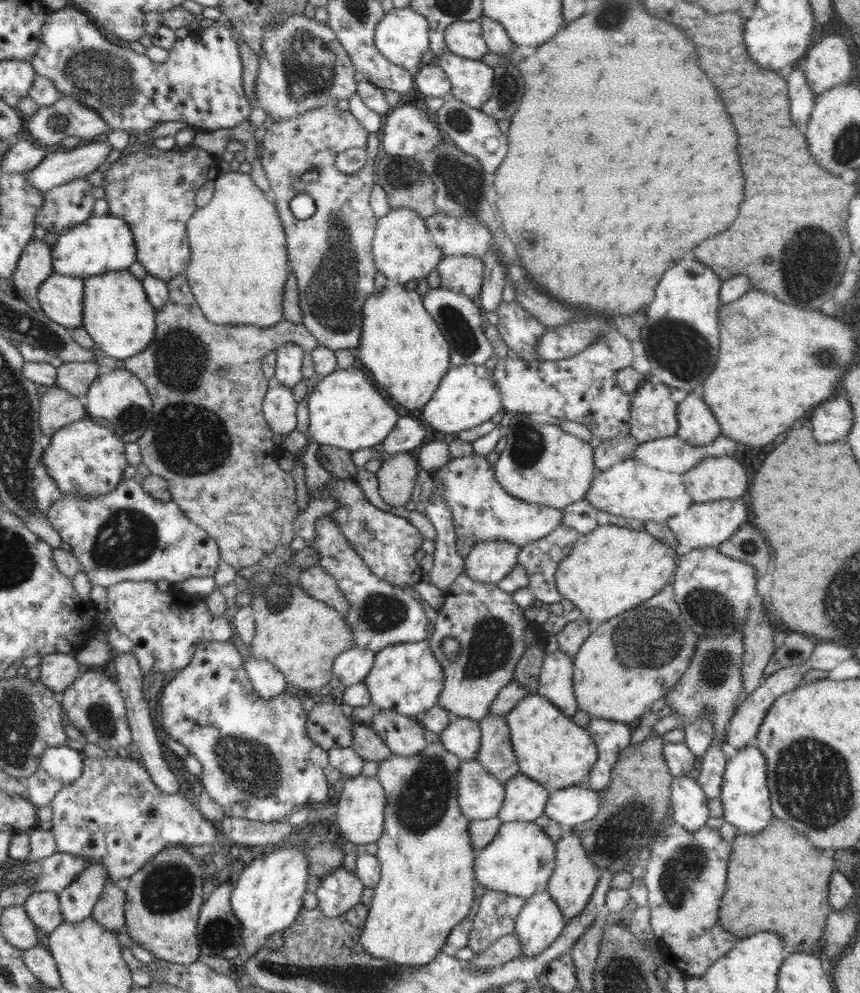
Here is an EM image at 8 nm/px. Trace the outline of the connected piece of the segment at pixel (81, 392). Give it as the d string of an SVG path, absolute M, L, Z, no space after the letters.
M66 362L57 368L55 386L67 390L72 396L83 399L92 381L99 375L98 363Z

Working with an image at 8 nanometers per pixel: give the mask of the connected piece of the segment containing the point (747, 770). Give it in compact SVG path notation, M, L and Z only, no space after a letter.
M755 743L738 749L736 755L727 760L719 797L724 809L723 818L736 826L738 835L756 834L766 828L769 820L774 817L770 806L766 773L765 756Z

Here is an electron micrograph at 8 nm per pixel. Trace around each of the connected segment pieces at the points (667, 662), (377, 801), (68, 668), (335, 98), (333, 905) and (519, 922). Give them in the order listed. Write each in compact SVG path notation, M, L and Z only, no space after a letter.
M670 584L648 601L610 620L594 624L588 638L573 658L573 689L578 711L589 714L591 719L601 718L626 724L650 713L652 704L665 697L685 673L696 650L696 641L697 634L681 617Z
M358 775L348 777L343 784L340 796L335 800L335 819L342 834L341 840L354 844L377 842L384 830L384 809L386 797L383 786L377 777Z
M54 652L41 659L39 680L52 692L62 693L77 679L80 664L74 654Z
M302 14L290 16L281 23L266 23L262 36L262 54L259 54L259 69L254 94L258 107L264 109L274 122L294 119L300 114L312 109L320 109L326 104L336 106L339 100L348 100L357 92L357 82L354 81L356 70L351 58L344 48L338 44L336 34L326 24L315 18L306 18Z
M345 867L330 871L315 890L318 908L330 918L352 910L360 901L363 882Z
M547 891L533 894L515 920L515 933L522 943L522 955L536 959L562 934L566 917Z

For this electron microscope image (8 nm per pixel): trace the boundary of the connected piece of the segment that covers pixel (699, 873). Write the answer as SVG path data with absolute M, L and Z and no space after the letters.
M679 824L666 826L651 844L651 854L643 863L643 879L648 890L650 924L654 932L656 947L666 963L678 968L688 977L702 976L718 958L725 956L739 941L738 937L726 931L719 922L720 898L726 884L726 862L731 853L731 842L724 841L719 830L704 825L696 832L688 832Z

